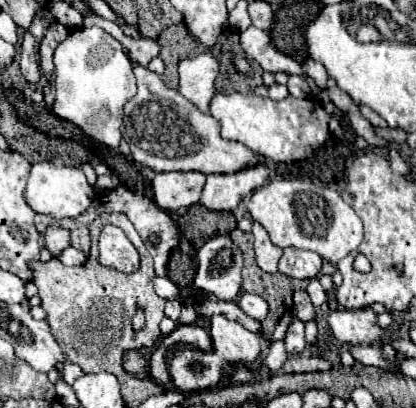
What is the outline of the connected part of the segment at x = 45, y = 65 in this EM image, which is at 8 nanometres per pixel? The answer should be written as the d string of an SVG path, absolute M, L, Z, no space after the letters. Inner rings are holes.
M53 22L43 40L41 40L41 46L39 46L39 64L41 64L41 70L43 70L43 76L47 80L53 78L53 70L55 70L55 64L53 64L53 52L55 52L55 46L65 40L65 36L69 36L69 28L65 28L63 24L59 22Z

